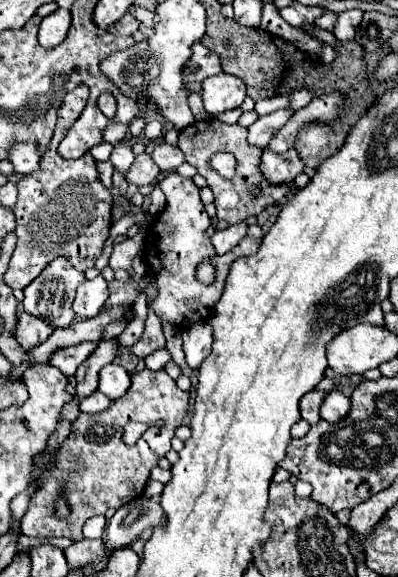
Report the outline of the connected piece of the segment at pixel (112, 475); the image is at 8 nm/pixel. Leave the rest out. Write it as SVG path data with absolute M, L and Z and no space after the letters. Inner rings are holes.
M142 369L132 375L132 385L130 385L128 393L124 397L114 399L112 405L104 413L100 413L100 415L98 413L96 415L80 413L80 417L76 417L76 425L72 425L72 433L66 437L64 445L60 445L60 449L56 453L42 451L34 457L36 469L44 467L44 471L36 479L38 485L32 493L32 505L28 505L28 513L24 513L24 517L22 517L22 533L28 537L38 537L38 539L66 537L66 539L78 541L82 537L82 525L86 519L90 519L94 515L106 515L108 509L120 509L128 501L140 497L144 493L144 487L146 487L152 467L156 467L158 461L166 455L166 451L170 451L170 439L174 437L176 427L180 427L184 423L184 417L188 411L188 399L190 399L190 395L186 391L178 389L174 379L164 369L162 371ZM128 421L152 423L152 427L146 429L146 433L138 439L138 443L134 447L126 447L120 439L122 427ZM56 501L66 501L66 505L70 507L70 515L66 519L56 517L56 507L54 507Z

